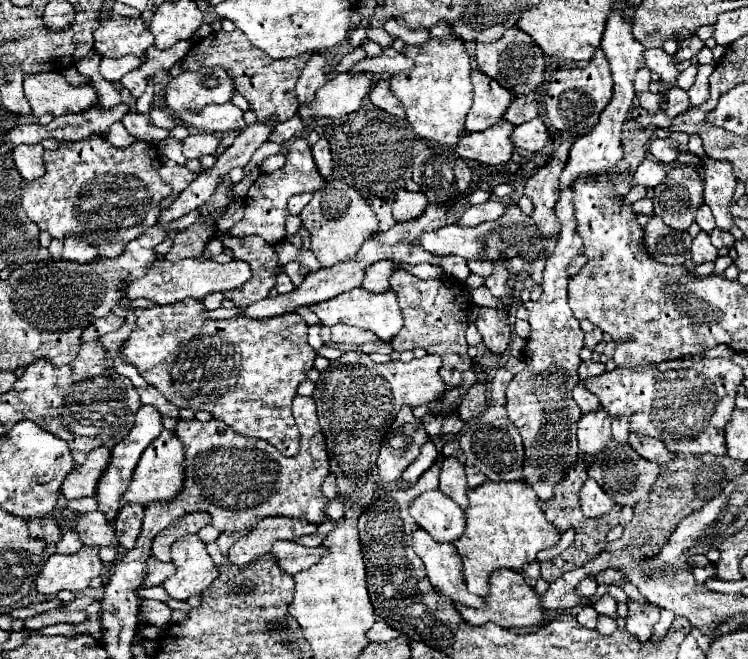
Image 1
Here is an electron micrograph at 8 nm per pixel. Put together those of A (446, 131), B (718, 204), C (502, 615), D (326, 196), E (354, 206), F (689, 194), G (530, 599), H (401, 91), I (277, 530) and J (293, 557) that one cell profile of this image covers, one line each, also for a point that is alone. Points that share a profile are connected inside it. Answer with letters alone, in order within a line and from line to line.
A H
B
C G
D E
F
I
J

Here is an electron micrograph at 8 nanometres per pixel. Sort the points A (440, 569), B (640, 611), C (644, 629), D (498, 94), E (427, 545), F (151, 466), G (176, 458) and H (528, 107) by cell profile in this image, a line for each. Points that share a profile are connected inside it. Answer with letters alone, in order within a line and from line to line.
A E
B C
D
F G
H

